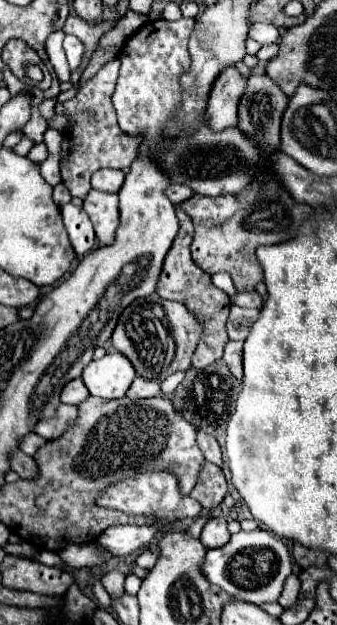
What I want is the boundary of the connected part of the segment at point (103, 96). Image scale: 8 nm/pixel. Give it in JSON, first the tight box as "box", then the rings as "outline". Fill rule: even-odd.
{"box":[58,59,138,197],"outline":[[[114,59],[106,63],[86,85],[80,87],[76,97],[72,99],[72,109],[62,103],[58,113],[68,111],[68,115],[76,121],[76,127],[70,131],[68,137],[62,141],[62,159],[60,159],[60,173],[62,183],[70,189],[74,197],[86,197],[90,191],[90,177],[102,167],[124,169],[130,167],[138,155],[138,141],[128,137],[116,123],[116,113],[110,105],[110,97],[114,91],[114,79],[118,77],[120,61]]]}

